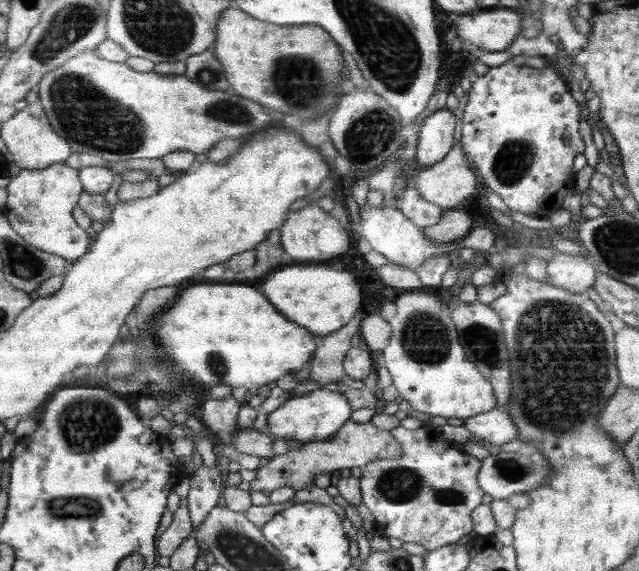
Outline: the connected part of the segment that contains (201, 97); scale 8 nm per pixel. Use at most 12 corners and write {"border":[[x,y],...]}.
{"border":[[88,49],[39,101],[110,162],[207,154],[278,125],[261,104]]}

